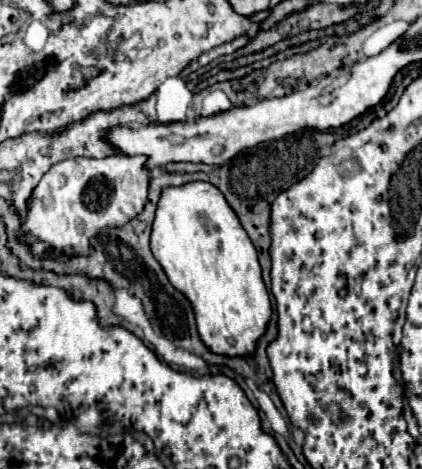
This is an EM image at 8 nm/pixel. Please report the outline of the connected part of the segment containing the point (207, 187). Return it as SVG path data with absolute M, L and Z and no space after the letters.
M188 182L182 186L164 188L156 206L150 244L152 254L164 268L170 284L174 284L174 288L178 288L192 302L202 342L216 354L252 354L256 340L264 334L272 314L270 296L260 274L256 250L222 192L210 182Z

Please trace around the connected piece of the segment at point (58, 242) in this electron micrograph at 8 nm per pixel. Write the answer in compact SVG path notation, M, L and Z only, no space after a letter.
M106 156L102 160L90 160L90 158L74 158L58 162L46 172L46 176L40 180L38 188L34 190L34 196L26 210L24 220L24 232L26 236L22 240L32 240L32 254L42 256L48 254L52 248L68 254L86 254L90 252L88 240L90 236L96 236L102 228L118 226L130 222L134 216L138 216L146 204L148 194L148 176L144 170L142 156Z

